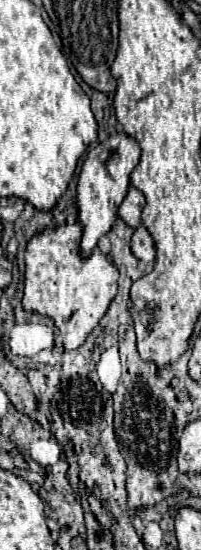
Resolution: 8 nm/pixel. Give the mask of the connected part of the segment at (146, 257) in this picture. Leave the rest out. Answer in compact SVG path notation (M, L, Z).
M138 227L132 235L132 253L142 261L142 263L154 263L156 259L156 243L152 235L148 233L146 227Z

